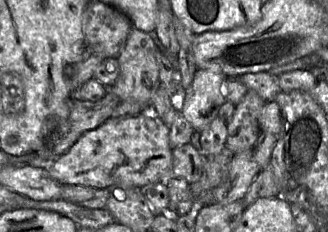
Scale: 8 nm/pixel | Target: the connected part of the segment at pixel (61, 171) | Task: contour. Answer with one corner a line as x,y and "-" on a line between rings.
151,111
131,117
109,118
96,129
84,133
66,153
49,164
48,171
54,180
64,185
96,188
126,185
145,189
158,181
166,182
165,176
172,171
173,149
169,135
170,127

